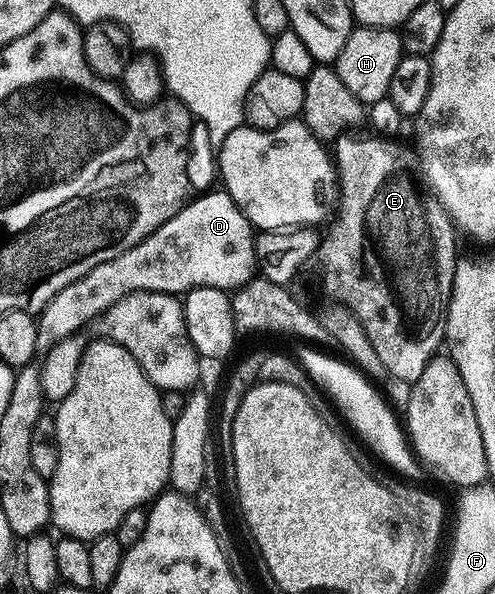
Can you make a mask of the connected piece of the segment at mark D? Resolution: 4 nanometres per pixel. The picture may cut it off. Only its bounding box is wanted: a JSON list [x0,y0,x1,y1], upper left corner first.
[37,189,255,341]

